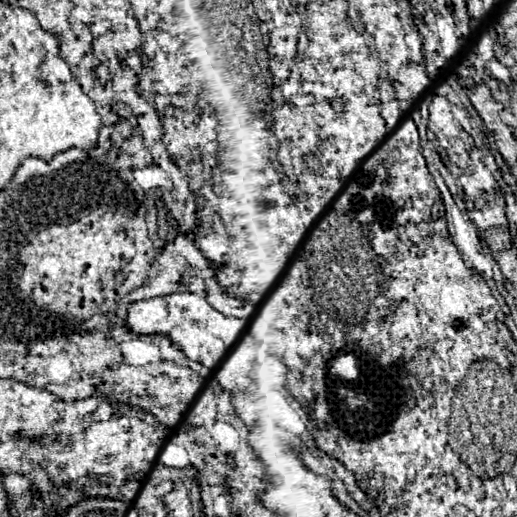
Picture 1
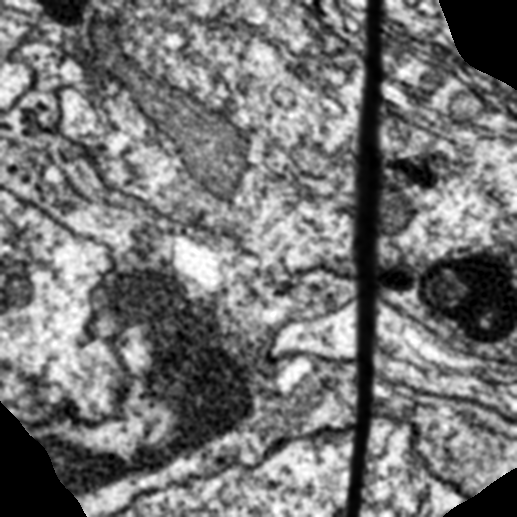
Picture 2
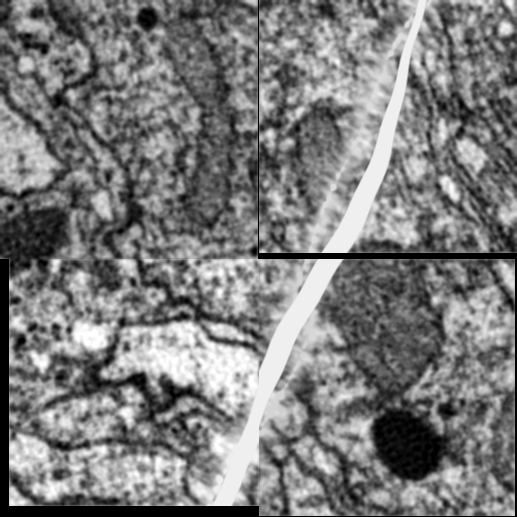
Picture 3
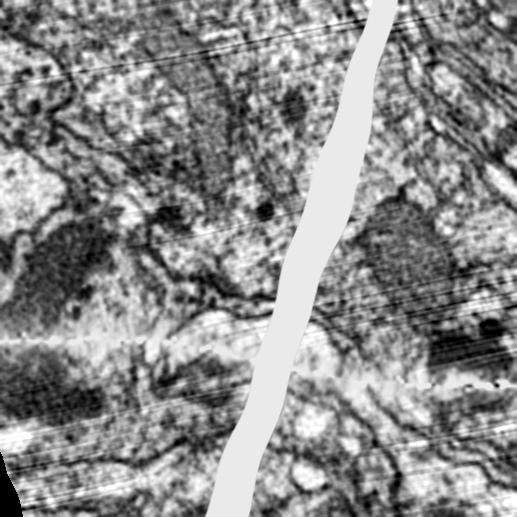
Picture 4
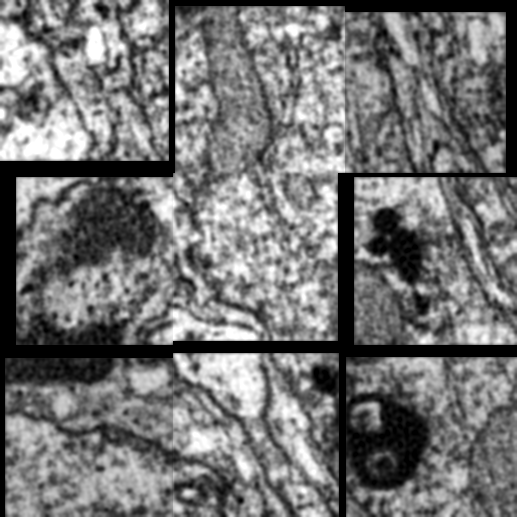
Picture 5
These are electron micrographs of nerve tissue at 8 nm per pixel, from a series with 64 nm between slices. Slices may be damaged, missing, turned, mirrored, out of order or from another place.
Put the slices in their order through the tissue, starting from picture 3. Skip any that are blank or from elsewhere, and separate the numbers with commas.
3, 4, 1, 5, 2

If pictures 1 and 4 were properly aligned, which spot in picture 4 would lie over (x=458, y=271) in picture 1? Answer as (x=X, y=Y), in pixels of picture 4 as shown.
(x=510, y=216)

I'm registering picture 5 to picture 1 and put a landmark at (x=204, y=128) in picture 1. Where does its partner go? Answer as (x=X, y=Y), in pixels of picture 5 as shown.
(x=197, y=151)

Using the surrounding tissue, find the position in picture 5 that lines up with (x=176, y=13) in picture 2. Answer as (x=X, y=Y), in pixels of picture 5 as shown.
(x=301, y=12)

